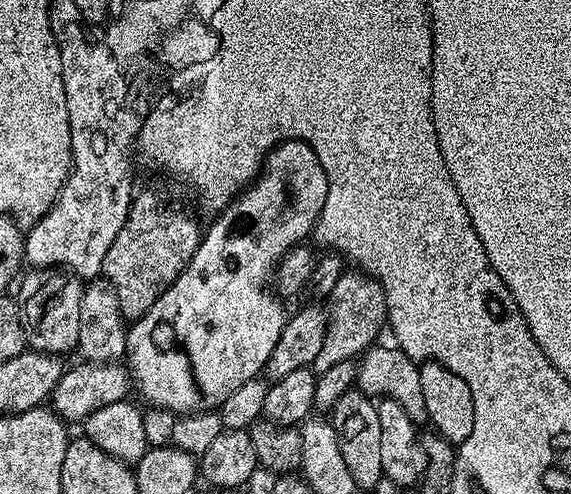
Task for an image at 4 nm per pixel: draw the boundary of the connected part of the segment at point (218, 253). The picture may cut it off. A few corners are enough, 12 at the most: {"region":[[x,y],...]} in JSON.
{"region":[[283,141],[128,329],[153,409],[219,410],[286,312],[328,180]]}

